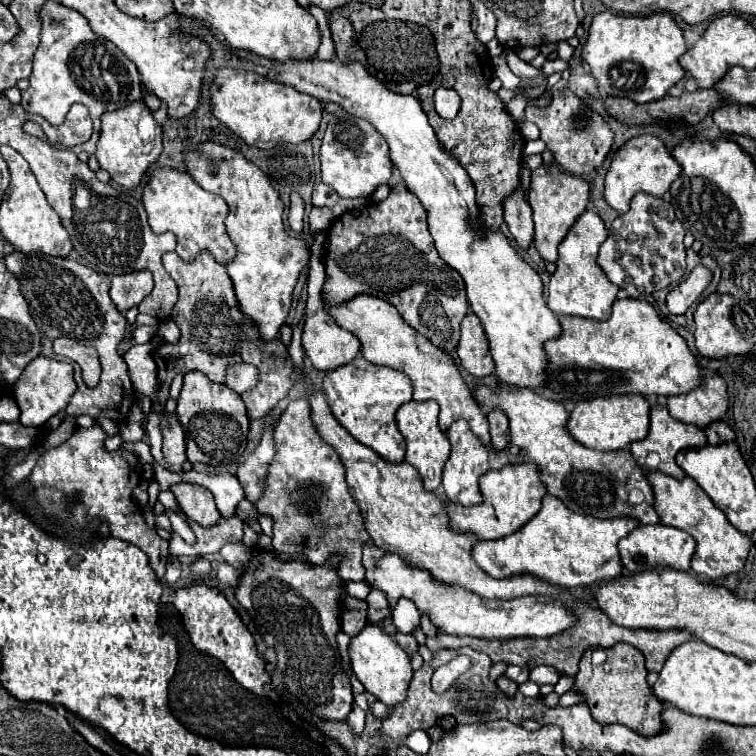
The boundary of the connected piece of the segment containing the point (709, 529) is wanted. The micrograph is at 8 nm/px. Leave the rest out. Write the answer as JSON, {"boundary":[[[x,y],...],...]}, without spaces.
{"boundary":[[[647,471],[647,481],[653,487],[655,495],[655,511],[661,519],[661,525],[671,525],[687,531],[697,541],[697,551],[691,561],[691,569],[705,581],[717,581],[727,577],[729,573],[739,573],[745,565],[751,541],[747,535],[737,531],[725,513],[713,505],[709,497],[699,489],[699,485],[691,477],[675,479],[665,473]]]}

